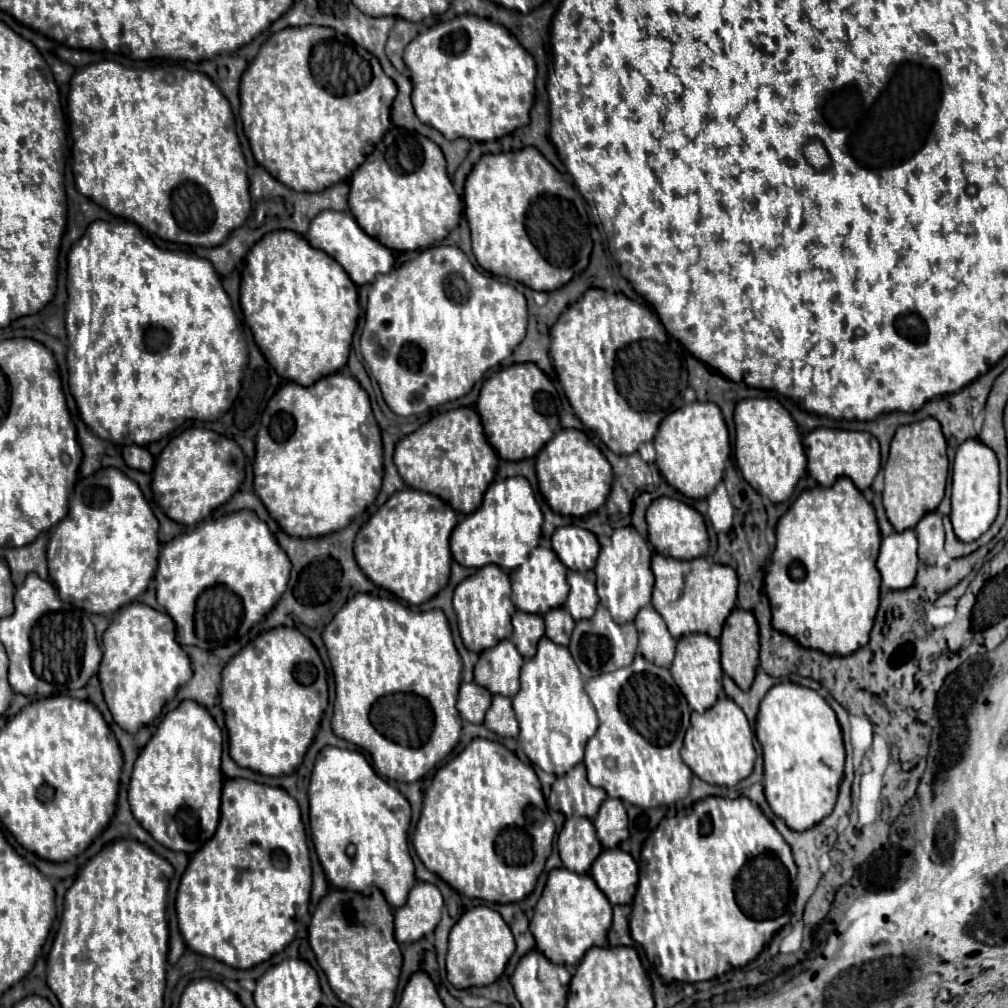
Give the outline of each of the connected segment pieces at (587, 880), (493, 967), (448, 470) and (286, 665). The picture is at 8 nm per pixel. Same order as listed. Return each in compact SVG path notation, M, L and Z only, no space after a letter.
M553 868L549 872L545 890L535 906L531 918L531 932L541 950L555 964L575 966L591 946L607 944L607 930L613 922L613 908L589 874L569 872L567 868Z
M475 906L467 910L451 928L447 950L447 980L455 988L491 984L503 974L505 964L513 952L515 940L509 926L503 922L501 914L487 906Z
M463 406L437 414L419 430L407 434L397 444L393 462L409 488L439 496L459 514L471 514L481 506L481 496L493 482L499 456L483 434L477 410Z
M279 626L267 630L261 636L257 636L253 642L249 642L239 654L235 654L221 672L221 708L225 712L231 758L239 766L251 768L267 776L281 776L293 772L301 764L315 736L321 714L327 708L325 676L327 676L325 666L317 654L317 648L297 628Z

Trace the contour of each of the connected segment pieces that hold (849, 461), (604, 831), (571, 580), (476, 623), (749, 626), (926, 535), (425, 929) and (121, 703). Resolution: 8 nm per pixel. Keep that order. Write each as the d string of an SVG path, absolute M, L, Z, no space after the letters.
M815 428L803 438L803 444L807 456L807 470L821 486L831 486L839 476L847 476L855 482L859 490L865 490L873 484L881 466L879 442L869 432Z
M617 798L603 800L599 814L593 818L593 824L597 828L597 838L601 840L603 848L617 848L623 840L629 838L627 810Z
M569 572L567 584L569 584L569 596L567 596L565 608L571 612L571 616L575 620L593 616L593 612L599 604L595 584L591 584L581 572Z
M495 564L479 568L475 574L467 576L463 582L457 584L453 594L453 608L457 612L459 632L467 650L479 654L481 650L491 648L497 642L509 638L513 632L511 614L515 612L515 606L511 602L509 574Z
M735 608L725 620L719 644L723 672L733 678L741 690L749 690L759 664L759 628L755 616Z
M927 512L915 526L915 532L919 540L919 558L927 564L935 564L945 540L941 516L937 512Z
M417 882L409 890L407 904L395 910L397 942L415 942L435 930L441 920L443 896L435 884Z
M131 602L123 606L103 634L103 660L99 680L113 720L135 734L141 726L153 722L179 686L191 680L191 660L175 640L173 618L147 604Z

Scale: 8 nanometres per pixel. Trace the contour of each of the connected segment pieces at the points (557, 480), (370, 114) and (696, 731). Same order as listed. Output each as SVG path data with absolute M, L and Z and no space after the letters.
M573 428L559 430L553 440L537 454L535 464L539 490L553 512L563 516L583 516L605 504L613 484L613 470L585 432Z
M289 26L275 32L243 72L239 94L243 130L251 142L255 160L273 178L297 192L321 192L341 180L347 180L394 126L390 108L397 94L397 86L393 80L381 70L377 58L365 48L353 48L353 40L325 26Z
M725 694L717 698L713 708L703 714L691 712L691 726L685 734L685 744L681 748L683 762L705 782L717 786L735 786L743 778L747 778L755 764L755 748L753 748L753 730L745 712L733 704Z

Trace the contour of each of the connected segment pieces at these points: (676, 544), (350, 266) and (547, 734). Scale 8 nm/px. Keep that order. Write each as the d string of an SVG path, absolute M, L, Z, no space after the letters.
M661 496L653 500L653 504L647 508L647 524L649 524L649 542L663 556L671 556L677 560L693 560L707 554L709 536L707 536L705 520L689 504Z
M337 210L319 212L311 220L307 240L313 248L319 248L319 250L327 252L331 258L335 258L345 268L345 272L349 274L349 278L357 286L373 282L373 278L377 274L387 274L393 268L393 262L395 262L393 252L389 248L385 248L379 240L369 236L365 230L361 230L359 224L355 222L355 218L347 212L337 212Z
M543 636L537 646L537 656L525 660L521 668L521 690L511 700L519 722L517 740L523 752L531 764L555 776L563 776L575 764L583 762L585 744L597 730L597 714L583 686L585 682L569 650Z

